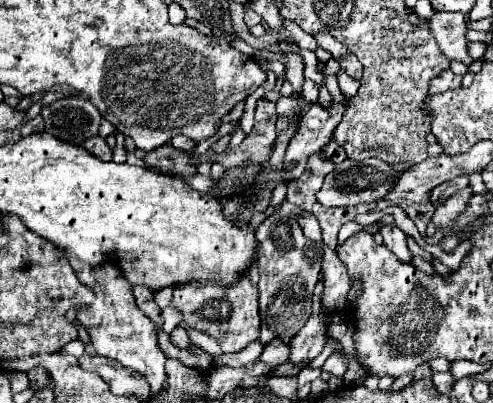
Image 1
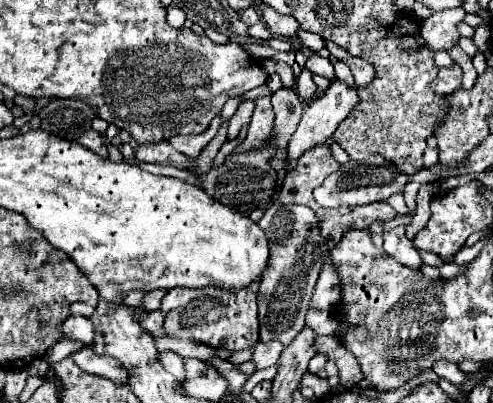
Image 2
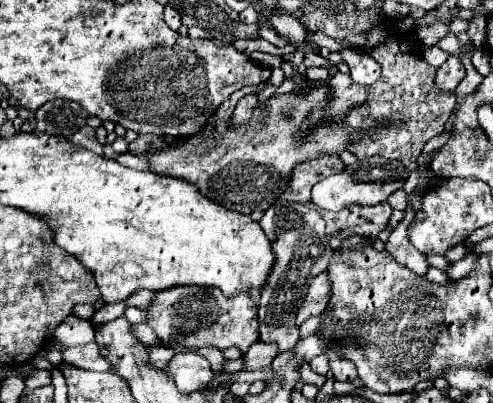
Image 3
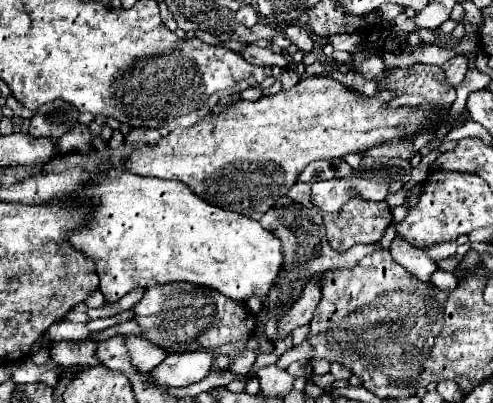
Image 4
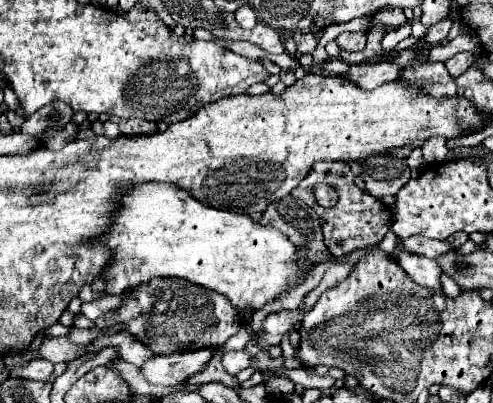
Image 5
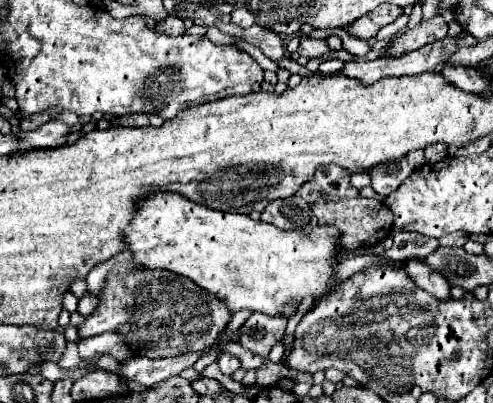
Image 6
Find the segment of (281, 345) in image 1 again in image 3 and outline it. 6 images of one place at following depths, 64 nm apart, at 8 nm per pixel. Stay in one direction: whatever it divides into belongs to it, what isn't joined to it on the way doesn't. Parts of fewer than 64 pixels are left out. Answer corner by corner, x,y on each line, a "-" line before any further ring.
264,342
252,344
252,348
244,354
246,370
260,370
264,366
270,366
276,354
278,354
276,344
264,344

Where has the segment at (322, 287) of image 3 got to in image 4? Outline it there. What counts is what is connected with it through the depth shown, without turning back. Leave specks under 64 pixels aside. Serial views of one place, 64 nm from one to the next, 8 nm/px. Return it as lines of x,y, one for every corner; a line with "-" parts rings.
312,280
308,282
308,286
302,292
302,298
294,304
294,308
286,314
282,314
280,324
278,324
278,334
288,334
298,326
304,326
312,320
312,316
316,314
316,308
322,300
322,284
320,280

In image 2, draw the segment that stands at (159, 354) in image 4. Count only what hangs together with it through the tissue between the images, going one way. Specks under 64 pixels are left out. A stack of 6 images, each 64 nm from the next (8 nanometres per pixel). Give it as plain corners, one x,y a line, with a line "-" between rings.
162,352
160,362
164,364
164,369
172,374
177,384
182,384
182,380
184,380
184,360
174,352

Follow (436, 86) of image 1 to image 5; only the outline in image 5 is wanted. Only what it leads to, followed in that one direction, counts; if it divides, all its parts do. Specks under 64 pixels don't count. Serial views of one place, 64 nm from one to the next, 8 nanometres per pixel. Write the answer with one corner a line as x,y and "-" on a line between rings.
460,52
460,54
456,54
454,58
450,58
444,66
446,66
446,70
448,70
448,74
450,74
452,78
458,78
458,76
464,74
470,66
474,66
474,62
476,62
476,56
474,56
474,54
470,54
470,52

